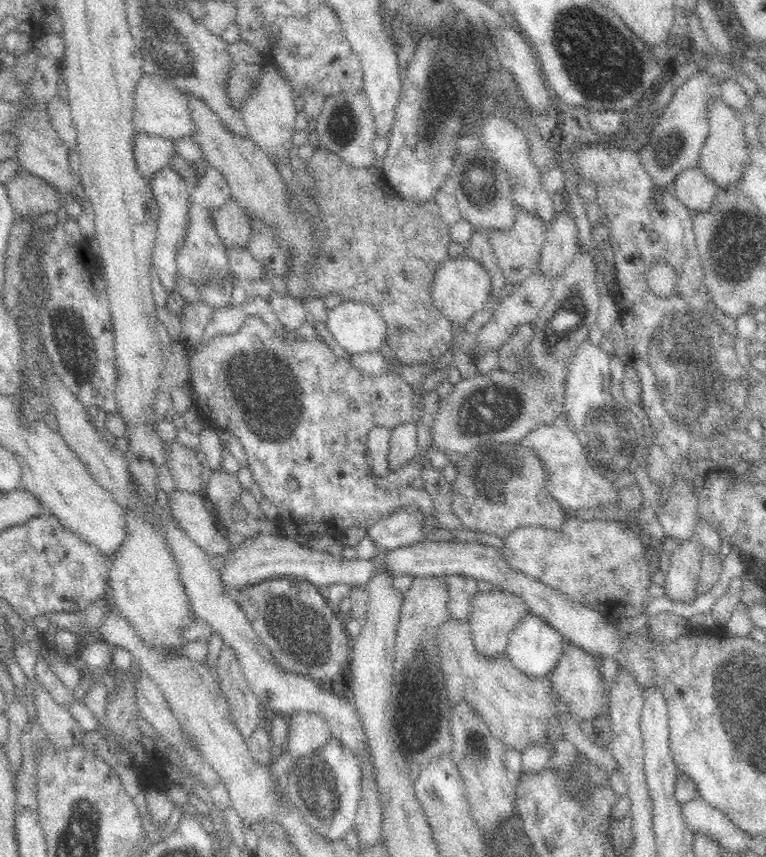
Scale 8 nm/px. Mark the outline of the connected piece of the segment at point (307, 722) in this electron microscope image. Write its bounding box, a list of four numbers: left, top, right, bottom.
[282,712,331,762]

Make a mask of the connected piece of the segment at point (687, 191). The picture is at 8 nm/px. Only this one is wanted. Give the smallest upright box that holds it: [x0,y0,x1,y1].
[674,166,718,214]

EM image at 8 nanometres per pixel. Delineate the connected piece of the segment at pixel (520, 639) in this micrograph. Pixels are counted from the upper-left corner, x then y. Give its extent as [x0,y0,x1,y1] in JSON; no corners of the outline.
[506,613,565,677]

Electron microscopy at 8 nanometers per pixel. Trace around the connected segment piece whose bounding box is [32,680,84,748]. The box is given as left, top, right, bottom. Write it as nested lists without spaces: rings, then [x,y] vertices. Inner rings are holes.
[[[38,680],[32,688],[32,702],[45,738],[60,748],[81,742],[84,732],[80,730],[78,723],[72,719],[68,709],[61,706]]]

